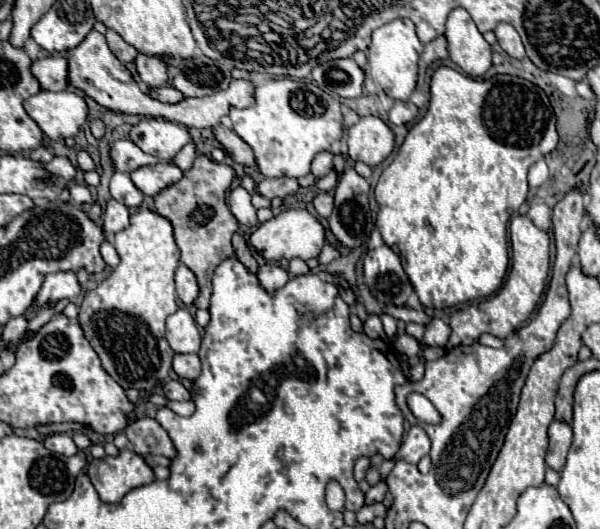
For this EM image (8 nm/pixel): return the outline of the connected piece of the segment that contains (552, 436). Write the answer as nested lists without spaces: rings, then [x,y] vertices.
[[[553,421],[549,425],[549,449],[547,449],[547,465],[555,471],[561,471],[565,467],[565,459],[567,459],[567,451],[571,447],[571,425],[569,423],[561,423],[561,421]]]

